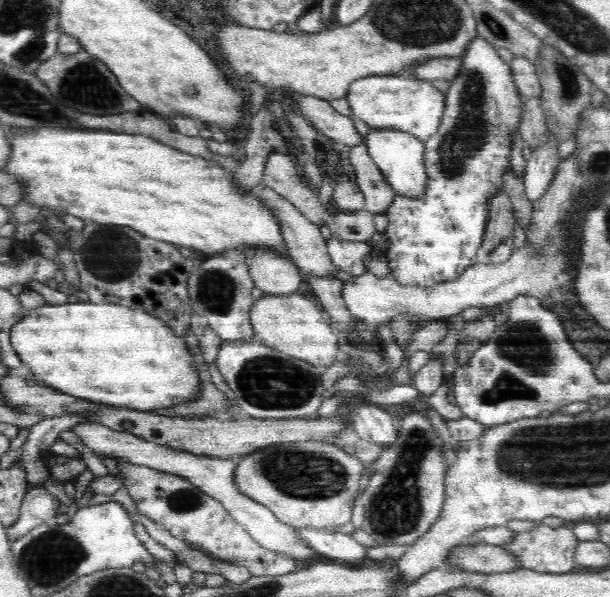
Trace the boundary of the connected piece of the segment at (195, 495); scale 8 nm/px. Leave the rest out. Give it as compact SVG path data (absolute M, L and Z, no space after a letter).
M98 453L98 456L104 460L106 467L112 467L113 464L116 466L122 484L140 506L141 512L156 521L173 537L202 547L202 550L212 553L220 560L246 567L251 576L278 577L295 573L300 569L298 564L294 566L288 559L277 558L277 555L259 547L242 525L228 513L221 501L204 493L187 477L132 463L109 453Z

